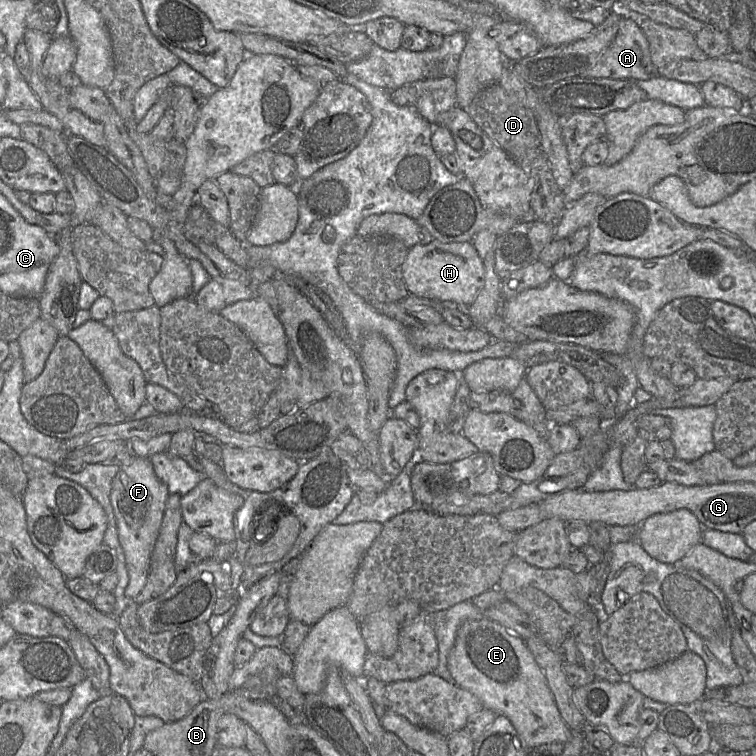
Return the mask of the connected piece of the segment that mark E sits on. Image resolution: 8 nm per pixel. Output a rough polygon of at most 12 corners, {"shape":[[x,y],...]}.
{"shape":[[465,621],[453,682],[510,720],[528,751],[570,738],[525,640]]}

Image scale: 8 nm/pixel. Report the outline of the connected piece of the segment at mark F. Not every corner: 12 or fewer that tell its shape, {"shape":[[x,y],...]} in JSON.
{"shape":[[150,458],[112,480],[110,502],[134,600],[169,495]]}

